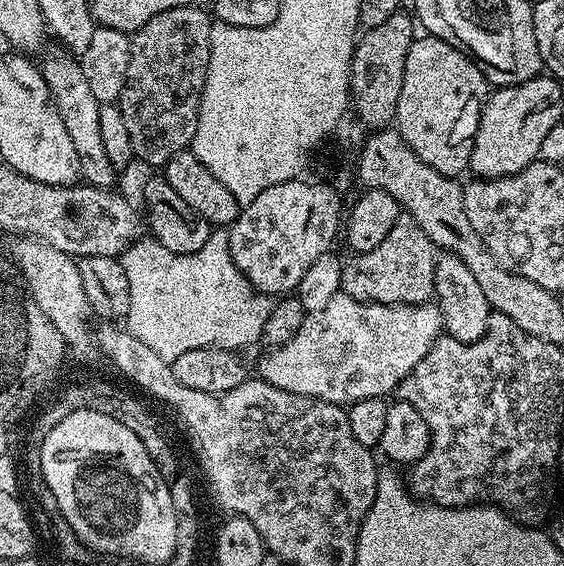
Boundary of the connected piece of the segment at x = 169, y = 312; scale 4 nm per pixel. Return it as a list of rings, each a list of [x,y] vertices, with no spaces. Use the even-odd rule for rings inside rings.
[[[211,230],[203,247],[183,255],[164,249],[153,237],[139,237],[122,252],[130,294],[125,326],[160,357],[172,361],[188,349],[243,349],[261,340],[264,321],[268,321],[275,300],[255,289],[236,269],[228,249],[229,236],[229,230]]]

